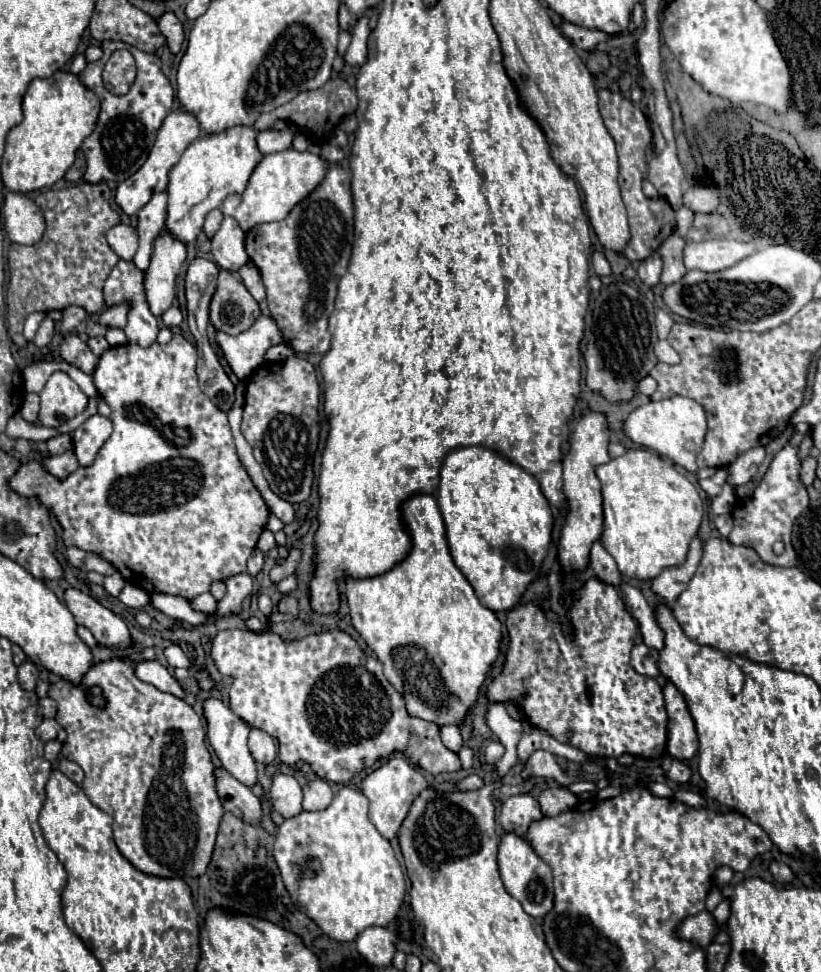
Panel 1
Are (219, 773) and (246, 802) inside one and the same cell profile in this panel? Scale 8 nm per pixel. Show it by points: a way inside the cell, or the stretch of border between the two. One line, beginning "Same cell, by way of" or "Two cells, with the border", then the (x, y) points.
Same cell, by way of (236, 787)

